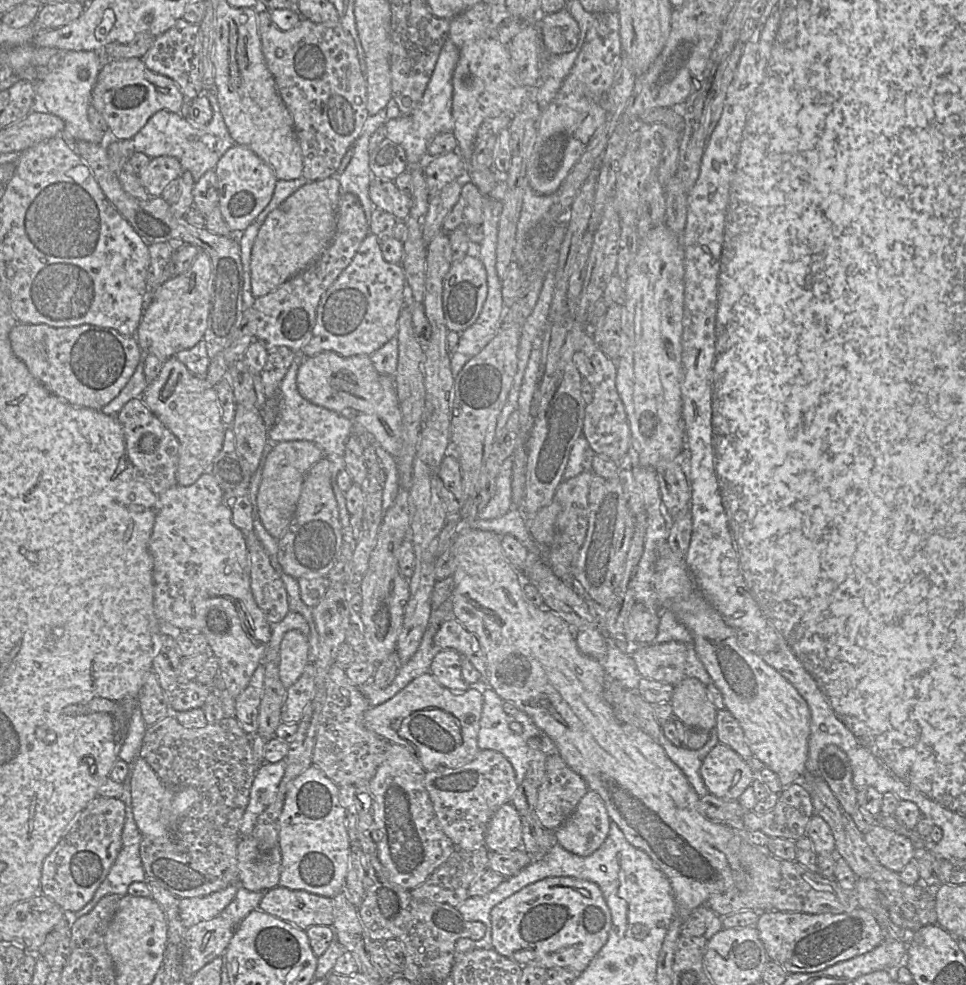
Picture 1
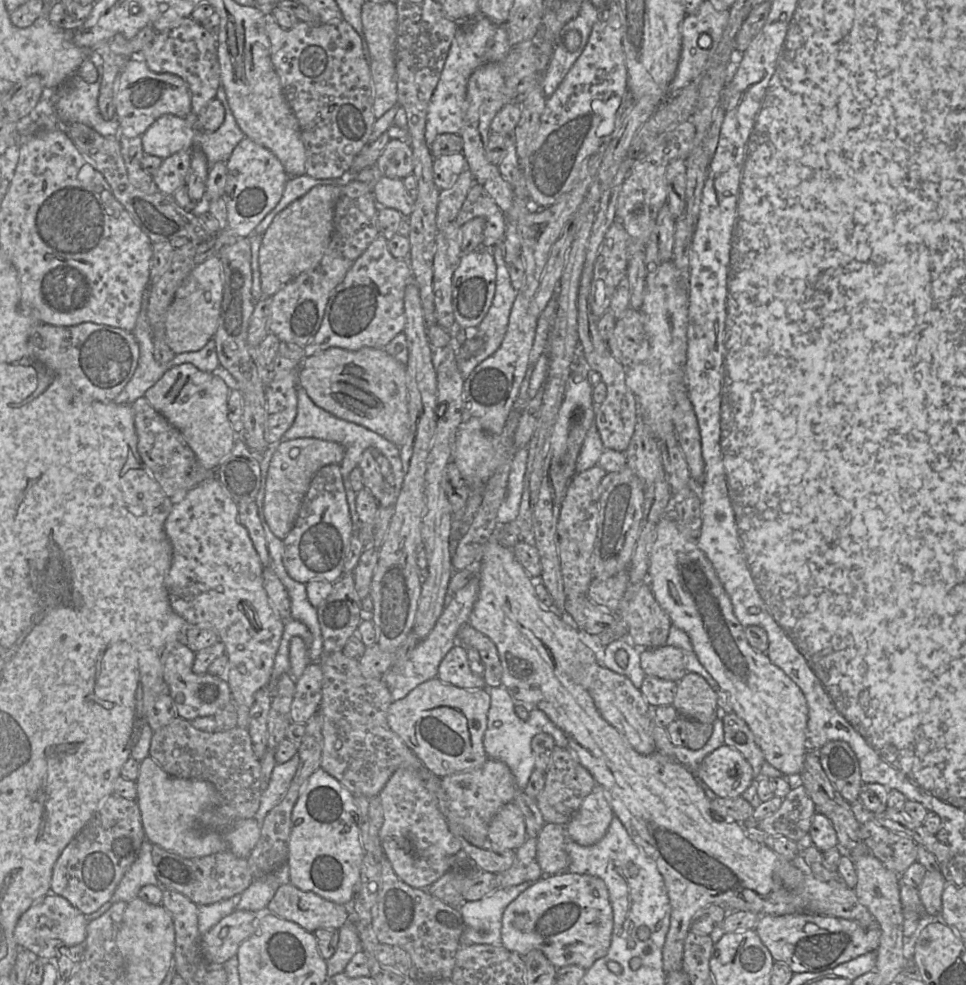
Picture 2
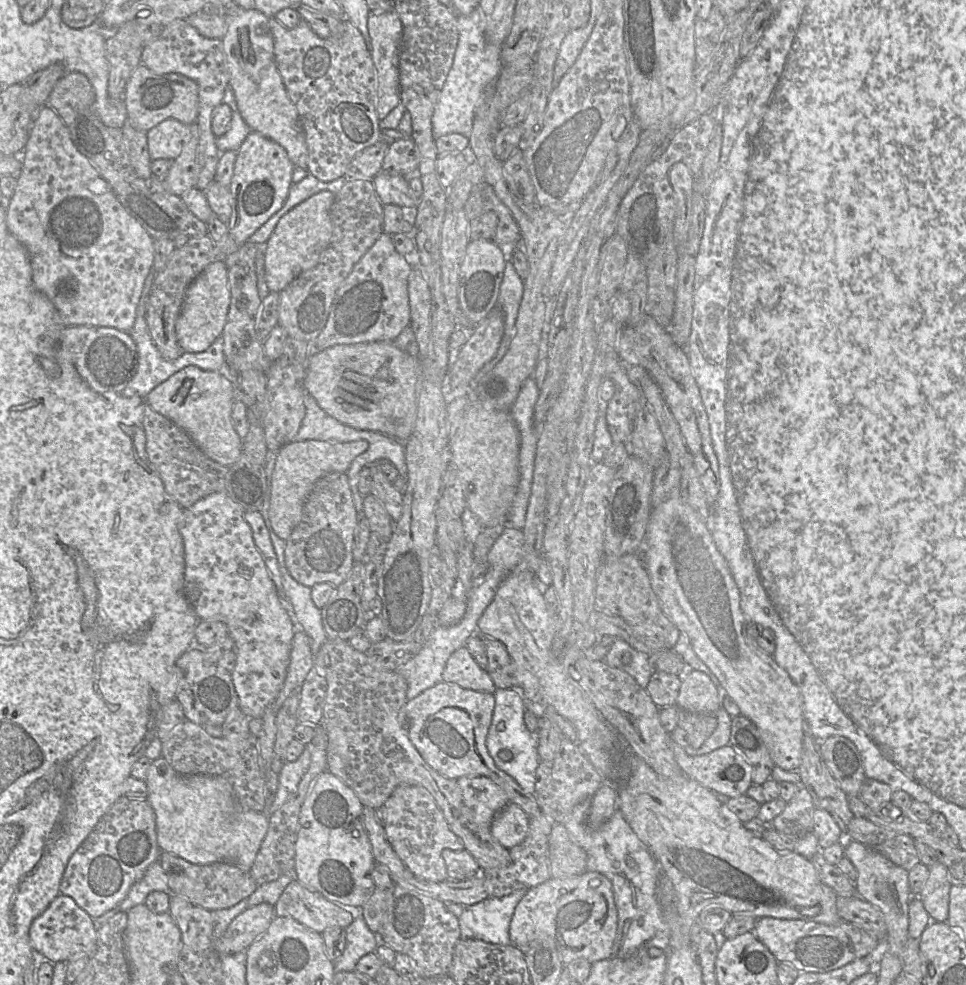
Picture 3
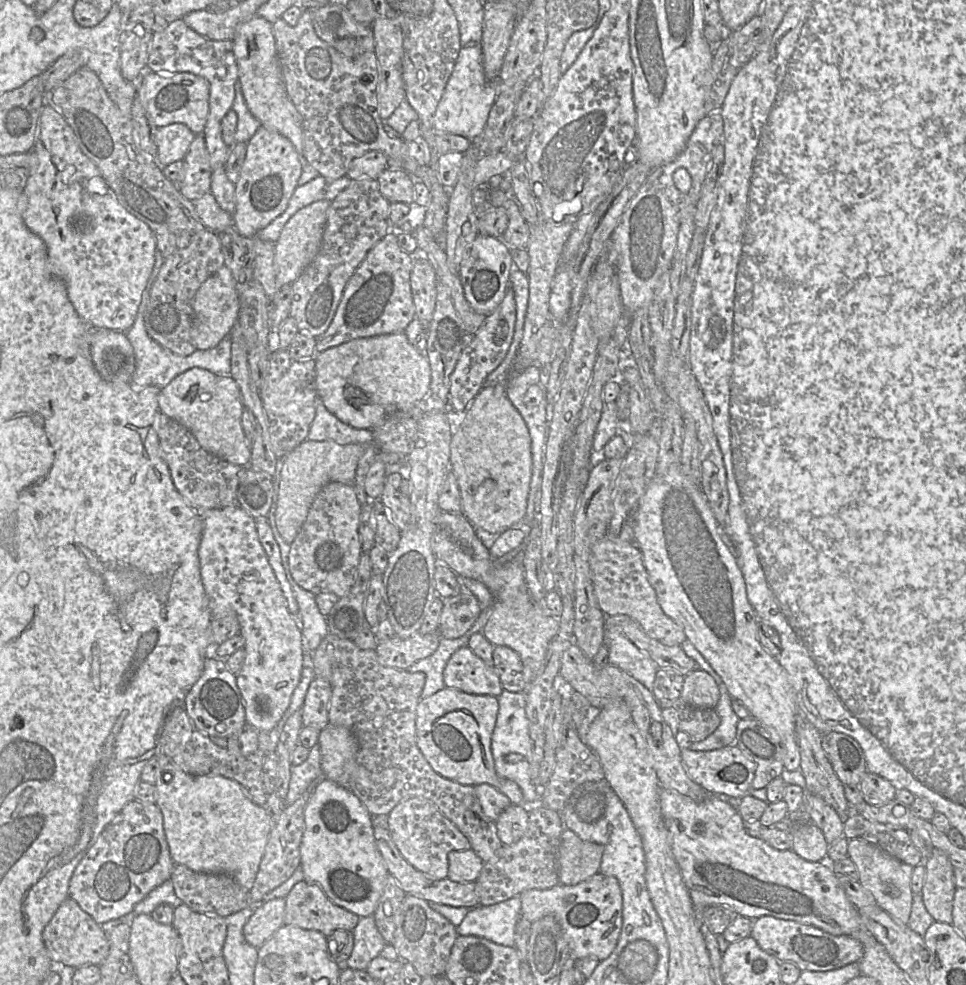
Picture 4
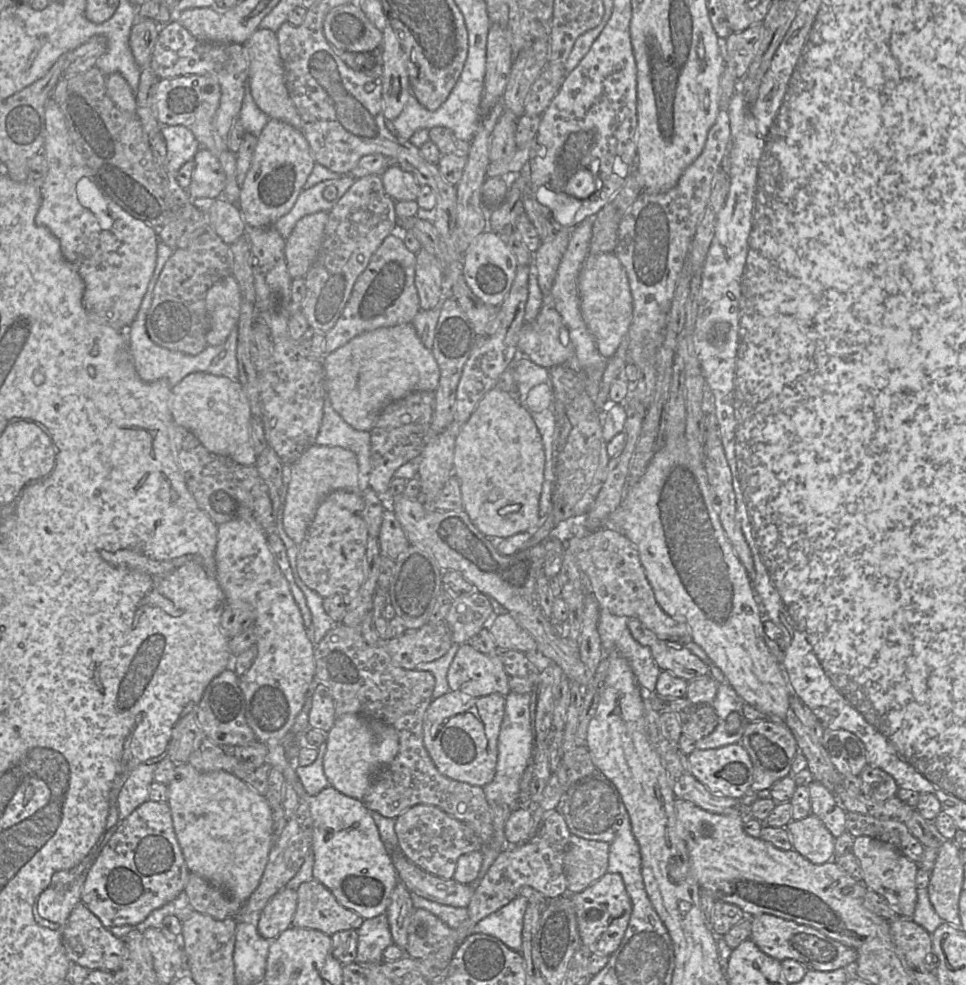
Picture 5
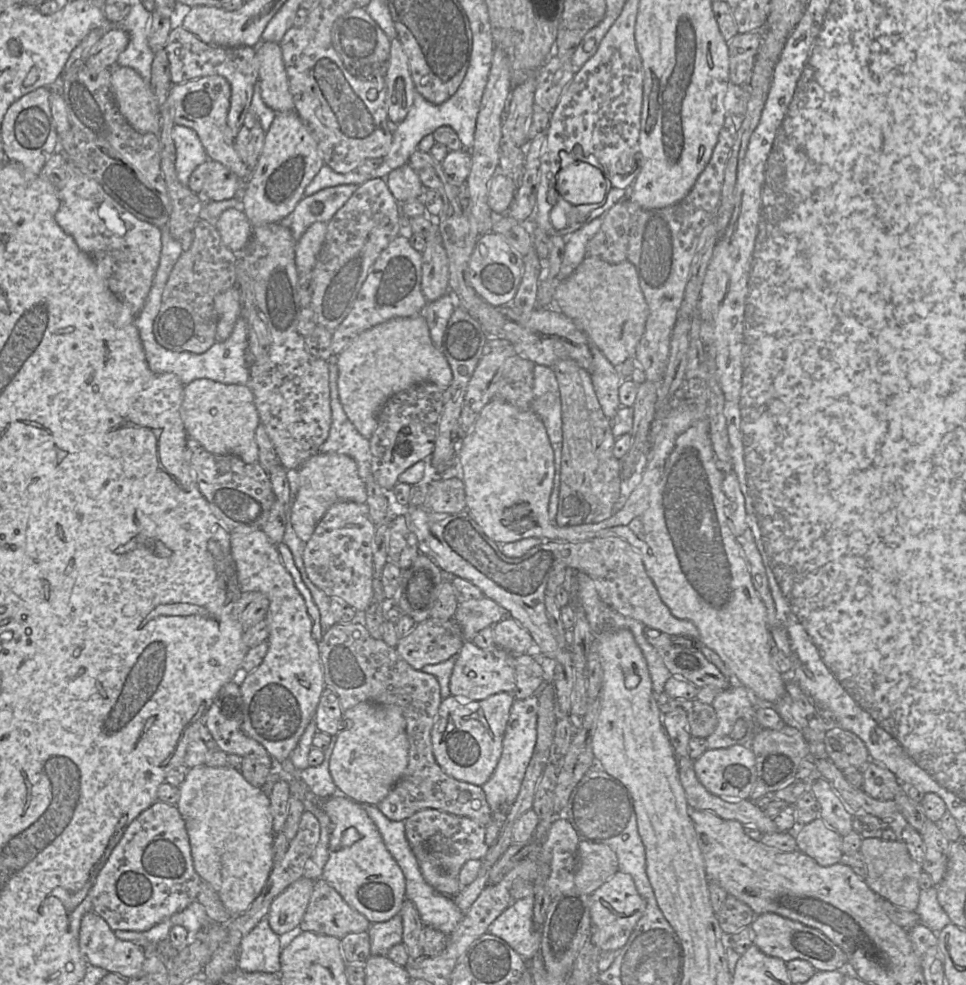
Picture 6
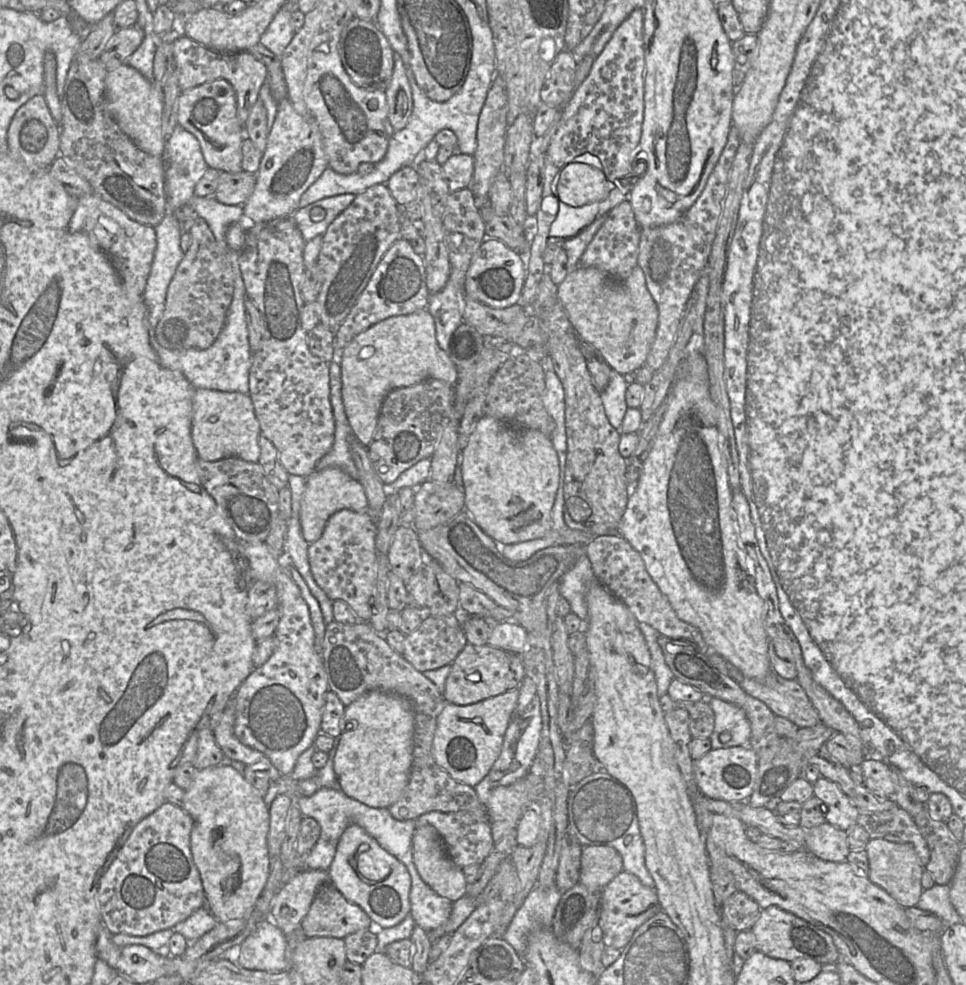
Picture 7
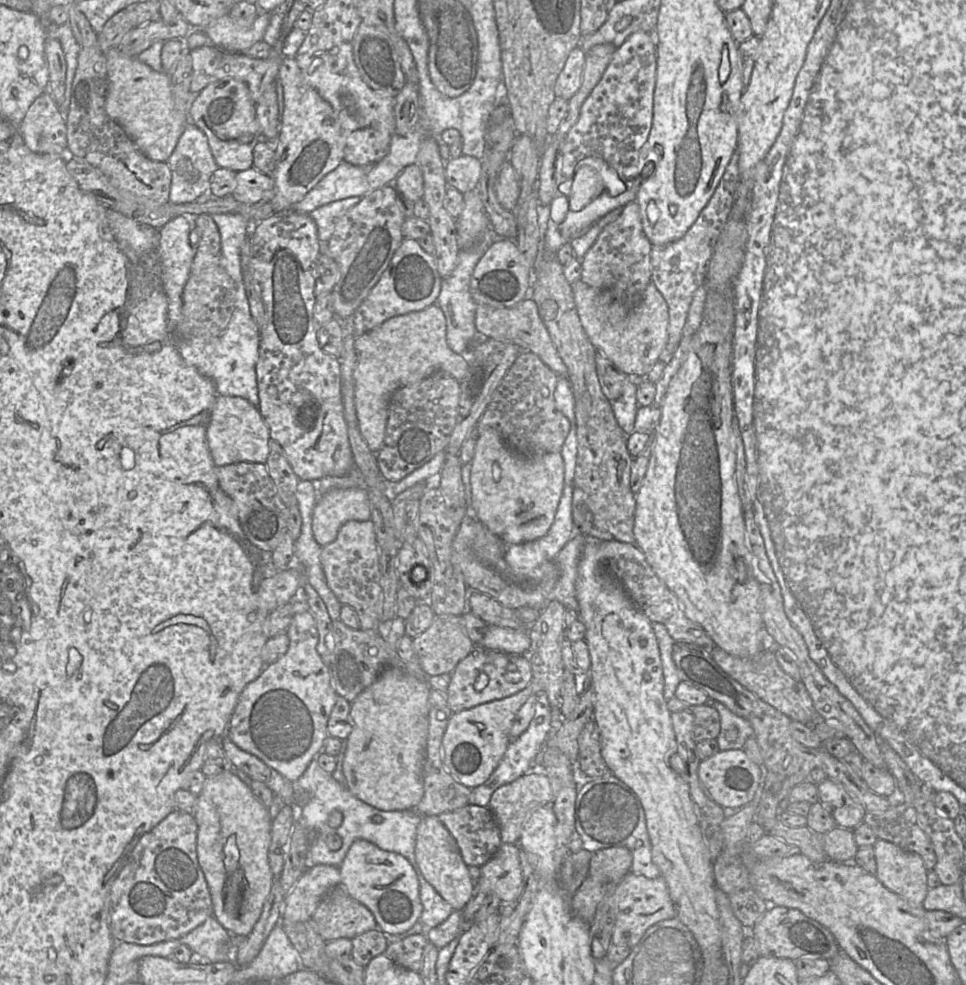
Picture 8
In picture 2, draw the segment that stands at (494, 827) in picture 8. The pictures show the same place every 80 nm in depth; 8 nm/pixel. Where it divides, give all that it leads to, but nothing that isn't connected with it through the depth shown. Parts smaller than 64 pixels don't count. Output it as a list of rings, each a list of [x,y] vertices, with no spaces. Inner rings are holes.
[[[400,768],[395,771],[378,798],[384,816],[378,836],[386,858],[406,884],[428,888],[452,868],[455,855],[462,849],[461,842],[450,831],[431,793],[414,770]]]

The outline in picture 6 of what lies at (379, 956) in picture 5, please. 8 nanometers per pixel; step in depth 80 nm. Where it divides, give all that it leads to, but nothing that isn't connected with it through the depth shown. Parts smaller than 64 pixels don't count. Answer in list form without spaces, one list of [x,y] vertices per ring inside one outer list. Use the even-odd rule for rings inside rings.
[[[398,914],[385,922],[371,923],[368,928],[370,954],[386,956],[388,950],[402,942],[402,917]]]

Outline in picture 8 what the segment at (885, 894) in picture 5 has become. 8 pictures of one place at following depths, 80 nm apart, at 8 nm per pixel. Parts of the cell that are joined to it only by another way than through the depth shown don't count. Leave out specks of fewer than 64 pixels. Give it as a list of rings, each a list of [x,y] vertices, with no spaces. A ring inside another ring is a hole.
[[[877,839],[873,844],[878,880],[909,904],[922,906],[928,893],[928,870],[922,858],[896,844]]]

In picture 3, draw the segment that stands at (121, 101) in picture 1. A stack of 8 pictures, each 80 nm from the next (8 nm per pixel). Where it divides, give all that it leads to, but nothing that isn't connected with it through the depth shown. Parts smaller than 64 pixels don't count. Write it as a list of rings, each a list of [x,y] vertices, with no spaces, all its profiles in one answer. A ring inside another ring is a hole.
[[[141,63],[129,78],[123,100],[127,120],[137,130],[148,132],[162,121],[173,118],[183,124],[196,123],[198,116],[198,85],[181,74],[155,74]]]

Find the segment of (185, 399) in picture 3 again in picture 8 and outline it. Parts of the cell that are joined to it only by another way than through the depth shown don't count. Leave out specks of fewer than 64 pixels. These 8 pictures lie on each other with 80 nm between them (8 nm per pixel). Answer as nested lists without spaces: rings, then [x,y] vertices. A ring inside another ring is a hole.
[[[218,395],[206,424],[206,438],[216,466],[239,462],[265,464],[269,454],[269,428],[257,407],[237,396]]]

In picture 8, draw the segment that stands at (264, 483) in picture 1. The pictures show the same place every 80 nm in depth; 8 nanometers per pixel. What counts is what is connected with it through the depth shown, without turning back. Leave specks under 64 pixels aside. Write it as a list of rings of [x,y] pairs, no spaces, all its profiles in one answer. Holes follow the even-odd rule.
[[[365,486],[332,488],[319,492],[313,508],[312,531],[320,546],[323,547],[334,541],[340,527],[350,520],[371,520]]]

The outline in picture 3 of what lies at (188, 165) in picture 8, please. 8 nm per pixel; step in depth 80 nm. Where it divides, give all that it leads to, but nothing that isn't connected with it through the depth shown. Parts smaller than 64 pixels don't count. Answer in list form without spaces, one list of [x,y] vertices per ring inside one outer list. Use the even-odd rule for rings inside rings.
[[[168,118],[147,132],[149,155],[152,160],[176,159],[190,139],[188,125]]]

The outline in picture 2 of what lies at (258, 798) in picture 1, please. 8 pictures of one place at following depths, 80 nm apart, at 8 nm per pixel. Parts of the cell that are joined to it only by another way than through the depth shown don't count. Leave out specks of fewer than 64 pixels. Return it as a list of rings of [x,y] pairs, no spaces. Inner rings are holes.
[[[294,755],[289,761],[275,765],[271,773],[269,784],[261,793],[260,805],[254,818],[260,824],[268,812],[279,804],[285,797],[291,781],[295,776],[299,765],[298,755]]]

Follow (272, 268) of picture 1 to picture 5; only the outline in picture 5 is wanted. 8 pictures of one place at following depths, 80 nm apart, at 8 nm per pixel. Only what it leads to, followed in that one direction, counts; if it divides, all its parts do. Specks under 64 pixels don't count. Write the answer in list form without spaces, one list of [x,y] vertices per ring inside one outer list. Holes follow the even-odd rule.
[[[328,212],[302,217],[286,239],[285,258],[292,279],[304,277],[314,263],[324,235]]]

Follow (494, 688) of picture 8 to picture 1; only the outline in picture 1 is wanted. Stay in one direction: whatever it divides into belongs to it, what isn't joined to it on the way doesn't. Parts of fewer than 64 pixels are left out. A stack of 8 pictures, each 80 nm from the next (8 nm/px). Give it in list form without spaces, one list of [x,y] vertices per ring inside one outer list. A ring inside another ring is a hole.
[[[442,649],[434,657],[430,671],[442,686],[450,690],[467,690],[471,685],[461,674],[462,656],[453,649]]]

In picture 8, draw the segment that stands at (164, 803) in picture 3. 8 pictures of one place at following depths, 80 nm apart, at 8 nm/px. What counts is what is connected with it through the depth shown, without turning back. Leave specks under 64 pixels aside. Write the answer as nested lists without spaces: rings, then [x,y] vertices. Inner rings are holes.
[[[225,771],[206,776],[192,816],[197,823],[197,858],[210,891],[213,916],[231,934],[247,937],[260,917],[273,882],[268,859],[269,811],[233,771]]]

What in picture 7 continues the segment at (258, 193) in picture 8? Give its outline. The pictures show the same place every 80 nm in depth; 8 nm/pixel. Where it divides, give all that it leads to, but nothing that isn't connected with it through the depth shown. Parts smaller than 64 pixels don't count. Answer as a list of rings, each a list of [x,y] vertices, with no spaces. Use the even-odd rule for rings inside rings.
[[[220,171],[218,186],[214,198],[222,204],[243,205],[252,195],[256,184],[256,175],[246,171],[226,173]]]

